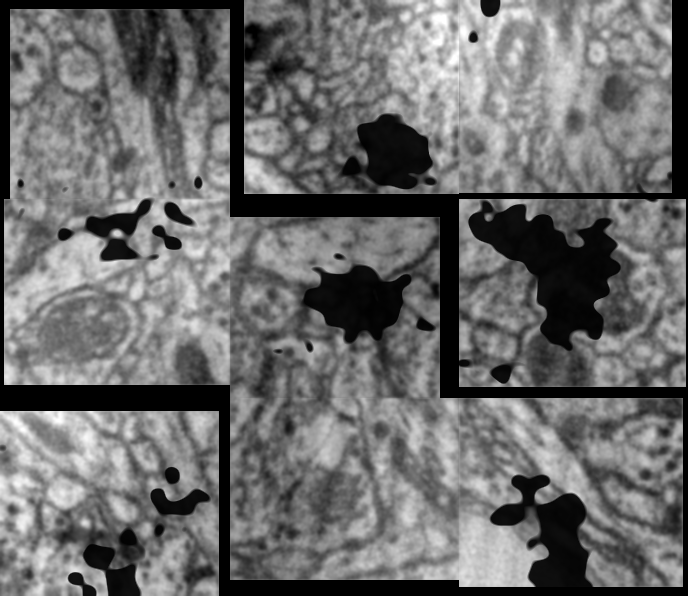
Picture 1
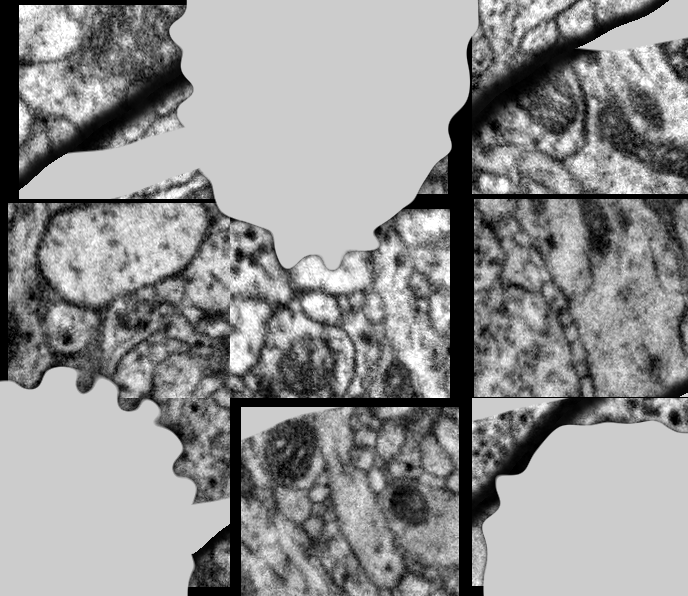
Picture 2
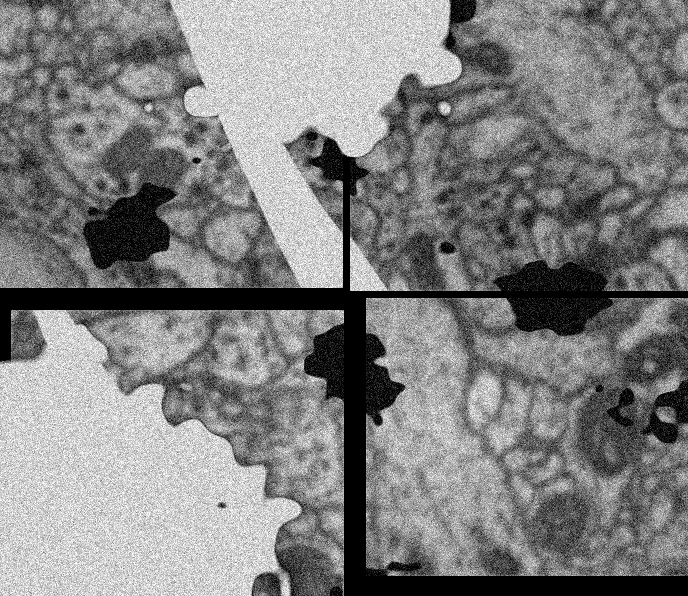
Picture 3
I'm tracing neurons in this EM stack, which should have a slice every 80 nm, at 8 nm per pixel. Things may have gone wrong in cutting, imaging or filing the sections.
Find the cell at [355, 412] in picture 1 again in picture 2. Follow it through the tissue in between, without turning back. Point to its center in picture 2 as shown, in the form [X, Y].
[580, 20]

